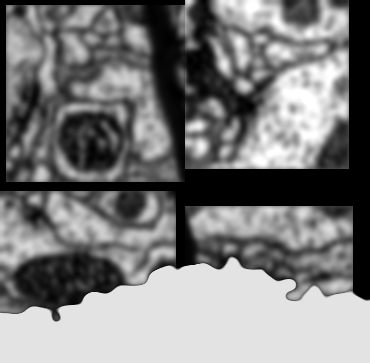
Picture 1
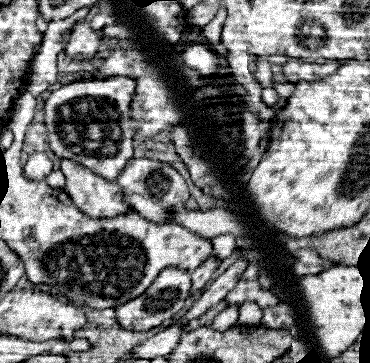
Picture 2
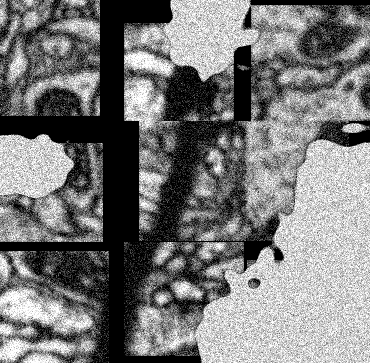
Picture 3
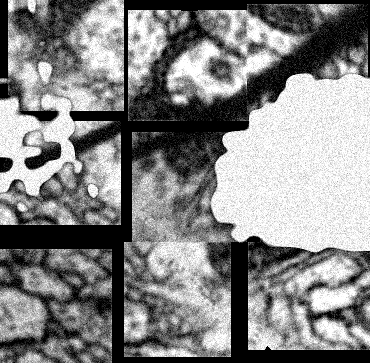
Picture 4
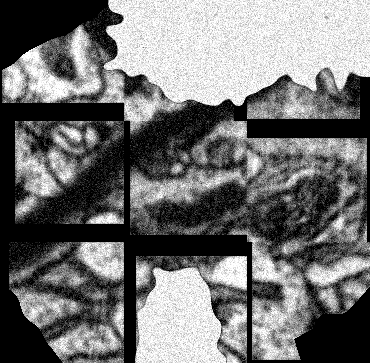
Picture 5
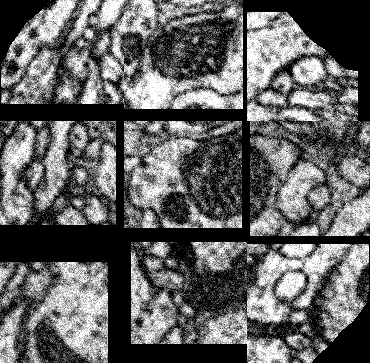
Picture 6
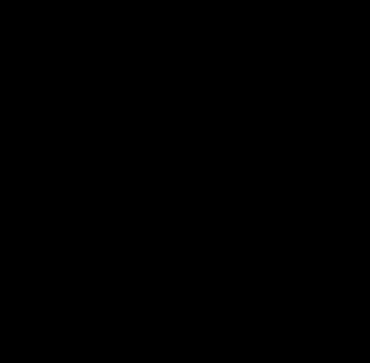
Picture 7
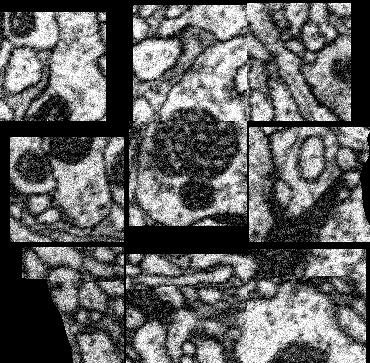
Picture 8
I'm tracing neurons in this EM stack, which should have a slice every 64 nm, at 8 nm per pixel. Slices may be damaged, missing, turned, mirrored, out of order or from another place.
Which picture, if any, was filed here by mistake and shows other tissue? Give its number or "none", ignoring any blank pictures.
5

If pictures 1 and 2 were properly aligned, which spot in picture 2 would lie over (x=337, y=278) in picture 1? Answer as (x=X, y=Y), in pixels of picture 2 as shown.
(x=337, y=267)

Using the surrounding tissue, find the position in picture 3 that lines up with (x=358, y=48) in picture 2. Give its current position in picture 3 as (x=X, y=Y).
(x=361, y=59)

